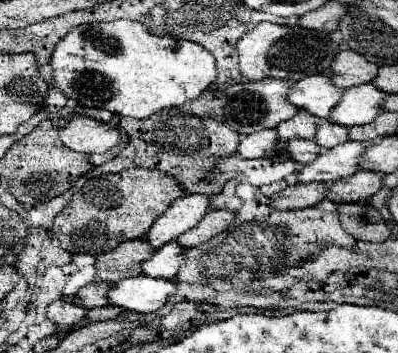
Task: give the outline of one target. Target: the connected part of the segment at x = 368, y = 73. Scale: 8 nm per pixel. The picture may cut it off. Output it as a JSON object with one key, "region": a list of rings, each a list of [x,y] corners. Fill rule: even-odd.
{"region":[[[340,51],[330,69],[334,73],[332,83],[342,89],[370,83],[378,75],[378,65],[366,61],[366,57],[356,51]]]}

